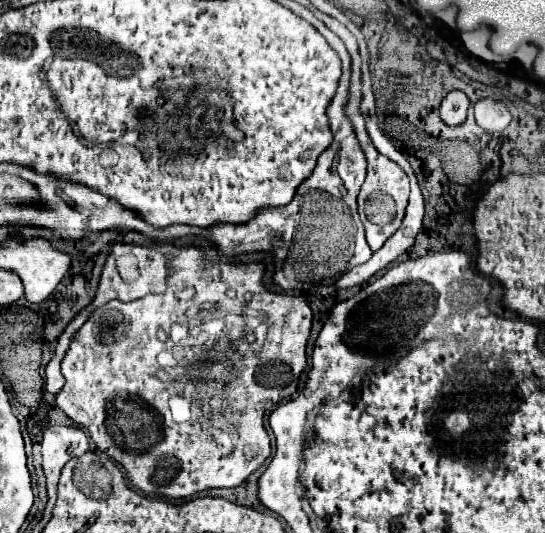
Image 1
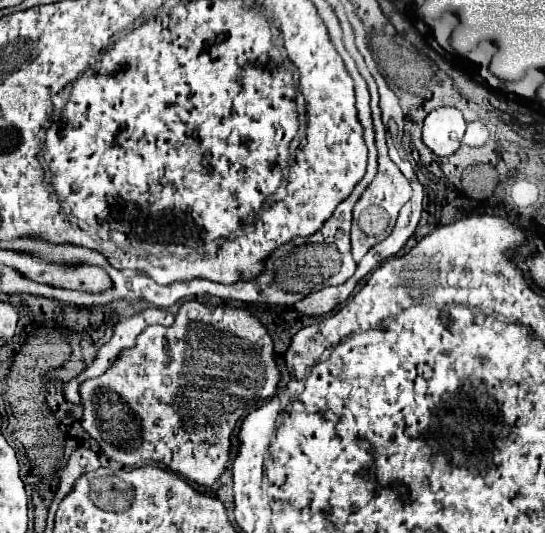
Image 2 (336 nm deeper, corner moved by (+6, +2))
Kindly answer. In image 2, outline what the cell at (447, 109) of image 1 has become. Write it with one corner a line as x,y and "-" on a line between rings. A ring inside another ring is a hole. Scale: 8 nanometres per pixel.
438,108
424,120
424,144
436,156
450,156
460,148
466,122
462,112
456,108

